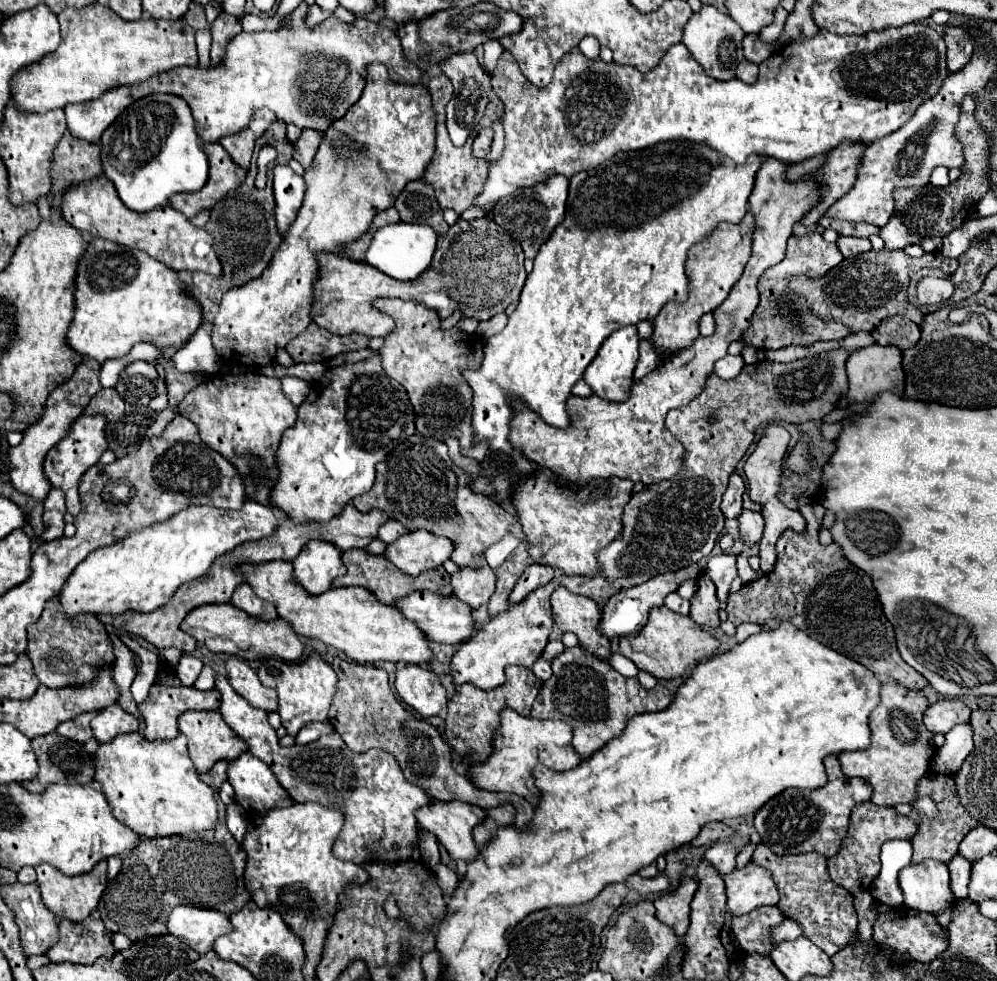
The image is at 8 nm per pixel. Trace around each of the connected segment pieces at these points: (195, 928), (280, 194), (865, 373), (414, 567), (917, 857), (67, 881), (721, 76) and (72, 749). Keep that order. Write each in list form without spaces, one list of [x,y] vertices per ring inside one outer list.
[[[180,905],[170,913],[168,931],[200,955],[206,955],[220,935],[232,931],[232,923],[220,911]]]
[[[276,165],[272,169],[272,175],[274,175],[274,197],[276,197],[274,215],[280,235],[286,235],[304,199],[304,179],[296,175],[288,165]]]
[[[870,345],[864,349],[856,349],[848,361],[848,403],[870,403],[878,397],[880,391],[892,391],[896,395],[904,395],[904,369],[902,369],[902,351],[898,347],[880,347]]]
[[[414,531],[390,543],[386,549],[386,559],[392,561],[398,569],[408,575],[418,575],[426,569],[440,567],[446,559],[450,559],[452,541],[444,537],[436,537],[428,531]]]
[[[934,773],[924,775],[918,783],[918,795],[926,795],[936,803],[938,817],[920,819],[920,829],[912,839],[912,849],[914,849],[912,863],[922,863],[924,859],[936,859],[936,861],[948,863],[958,853],[960,841],[966,837],[966,833],[970,829],[974,829],[978,825],[978,821],[970,819],[968,811],[964,811],[964,807],[960,805],[952,775],[934,775]]]
[[[106,861],[96,863],[96,867],[90,873],[82,873],[76,877],[66,877],[62,871],[58,871],[56,867],[42,863],[36,867],[38,873],[38,885],[42,891],[42,901],[44,905],[58,917],[70,919],[70,921],[84,921],[98,905],[102,891],[106,889],[108,883],[108,873],[106,873]]]
[[[704,5],[700,13],[694,13],[694,17],[690,17],[690,21],[684,27],[684,35],[682,35],[682,43],[686,45],[686,49],[690,51],[690,55],[704,67],[704,73],[716,81],[728,81],[734,79],[734,71],[736,65],[744,59],[742,55],[742,39],[744,39],[744,31],[742,27],[732,21],[726,13],[720,13],[716,7],[712,5]]]
[[[48,733],[42,737],[32,739],[32,749],[38,757],[40,773],[34,781],[22,783],[30,793],[42,793],[50,783],[78,783],[78,785],[90,785],[94,779],[94,767],[92,767],[92,755],[88,755],[82,745],[76,741],[70,741],[58,733]]]

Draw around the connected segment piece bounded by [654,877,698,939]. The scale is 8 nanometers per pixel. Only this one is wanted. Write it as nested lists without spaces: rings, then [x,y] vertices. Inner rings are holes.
[[[684,877],[672,893],[666,893],[654,901],[656,917],[662,923],[670,925],[680,939],[686,935],[690,925],[690,901],[696,889],[698,889],[696,881],[690,877]]]

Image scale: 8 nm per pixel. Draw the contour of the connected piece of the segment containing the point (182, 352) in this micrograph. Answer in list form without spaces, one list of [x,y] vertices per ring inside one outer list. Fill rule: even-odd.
[[[204,321],[198,331],[188,339],[188,343],[178,349],[178,353],[172,357],[176,363],[176,369],[182,373],[216,373],[218,371],[218,357],[212,347],[212,321]]]

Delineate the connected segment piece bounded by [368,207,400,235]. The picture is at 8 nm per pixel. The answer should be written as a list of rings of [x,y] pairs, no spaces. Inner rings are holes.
[[[390,207],[386,211],[380,211],[380,215],[376,215],[376,219],[372,221],[372,227],[368,229],[368,235],[372,235],[372,231],[378,231],[384,225],[392,225],[392,223],[398,223],[398,221],[400,221],[400,215],[394,207]]]

